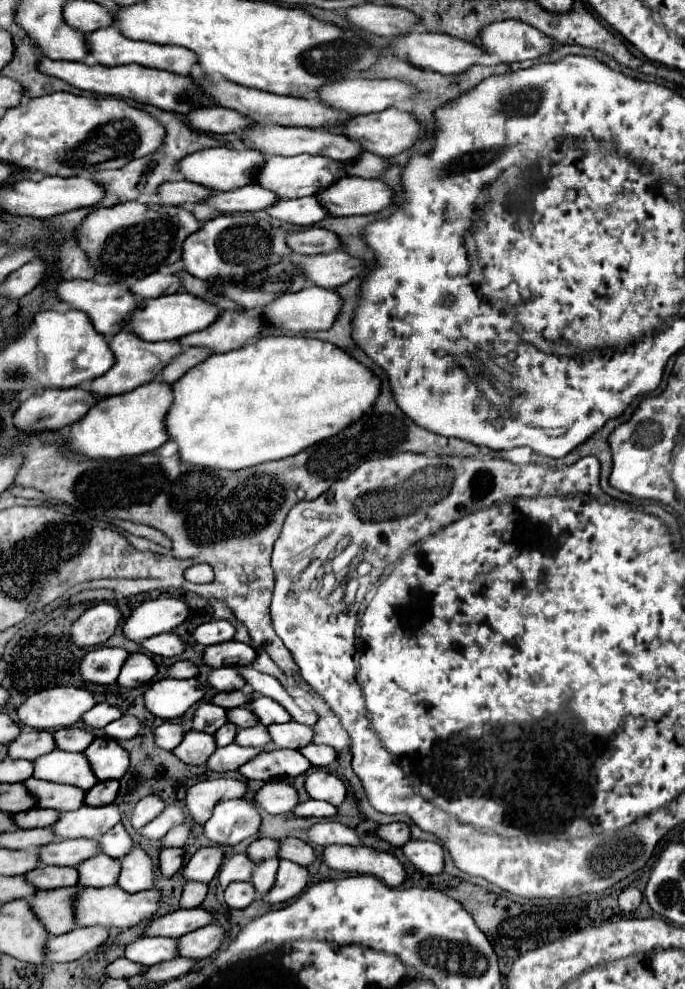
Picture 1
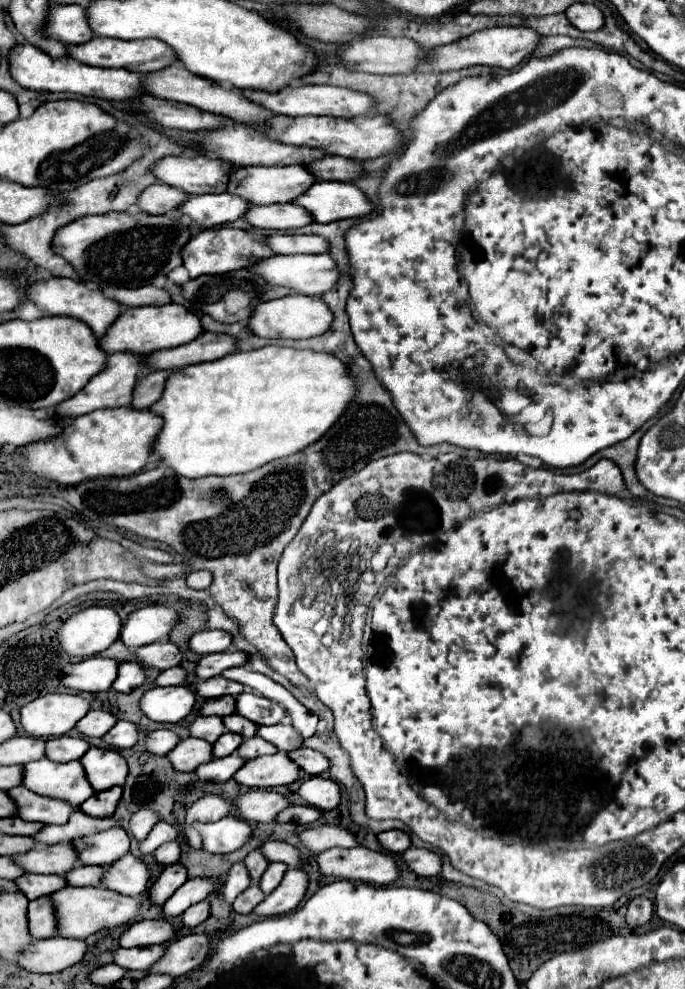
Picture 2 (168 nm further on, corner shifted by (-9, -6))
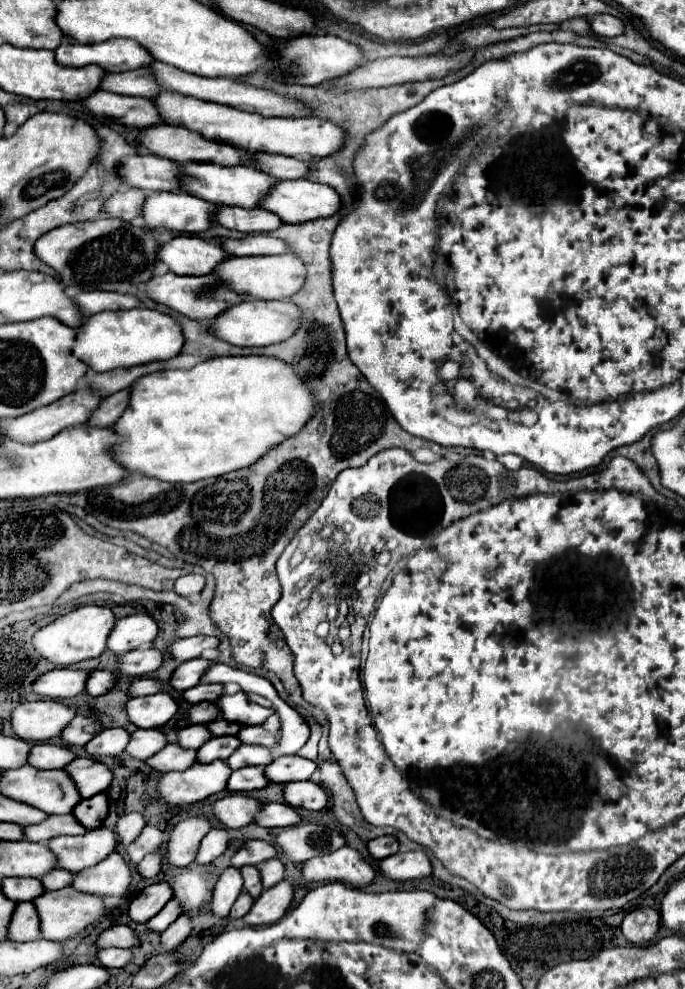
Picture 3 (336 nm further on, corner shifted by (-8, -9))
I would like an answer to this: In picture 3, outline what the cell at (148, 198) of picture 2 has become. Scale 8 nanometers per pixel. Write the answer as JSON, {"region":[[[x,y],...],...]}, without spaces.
{"region":[[[140,189],[118,191],[106,199],[102,211],[112,219],[132,221],[134,217],[140,217],[140,203],[144,203],[144,199],[146,199],[146,191]]]}

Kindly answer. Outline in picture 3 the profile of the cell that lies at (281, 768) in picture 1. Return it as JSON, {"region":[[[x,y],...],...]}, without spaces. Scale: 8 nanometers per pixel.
{"region":[[[244,767],[238,771],[232,771],[226,789],[230,793],[246,793],[254,789],[262,789],[268,785],[268,779],[264,777],[262,767]]]}

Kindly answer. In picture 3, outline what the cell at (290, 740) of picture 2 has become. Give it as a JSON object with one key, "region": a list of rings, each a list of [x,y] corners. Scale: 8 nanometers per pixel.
{"region":[[[244,725],[244,727],[240,727],[240,733],[236,737],[242,743],[262,745],[266,749],[272,749],[276,745],[276,733],[270,733],[270,731],[262,729],[260,725]]]}

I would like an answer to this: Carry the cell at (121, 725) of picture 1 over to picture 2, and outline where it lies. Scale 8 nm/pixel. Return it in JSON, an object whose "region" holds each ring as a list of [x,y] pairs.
{"region":[[[119,720],[105,736],[103,736],[103,742],[107,748],[113,748],[113,750],[123,750],[123,748],[131,748],[137,744],[137,738],[139,738],[139,728],[131,722],[125,722],[125,720]]]}

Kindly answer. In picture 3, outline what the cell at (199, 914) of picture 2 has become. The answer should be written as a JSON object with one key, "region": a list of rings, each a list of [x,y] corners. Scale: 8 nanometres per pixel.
{"region":[[[180,915],[180,917],[160,935],[160,947],[162,947],[162,951],[164,951],[164,953],[176,951],[176,949],[186,941],[186,937],[190,935],[190,931],[192,931],[190,917]]]}

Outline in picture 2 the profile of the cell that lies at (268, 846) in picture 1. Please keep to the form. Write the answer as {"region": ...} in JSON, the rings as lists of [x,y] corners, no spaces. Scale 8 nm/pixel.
{"region":[[[253,850],[253,852],[251,852],[243,862],[245,862],[247,870],[249,870],[249,876],[251,876],[253,884],[259,882],[261,874],[263,874],[263,872],[267,870],[267,866],[269,866],[269,860],[263,856],[261,850]]]}

